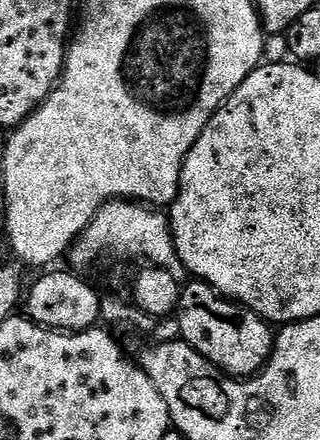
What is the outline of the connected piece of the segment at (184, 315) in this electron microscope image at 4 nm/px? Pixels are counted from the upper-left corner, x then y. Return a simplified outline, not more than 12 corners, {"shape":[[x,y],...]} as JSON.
{"shape":[[192,279],[182,340],[230,377],[272,358],[273,326]]}

